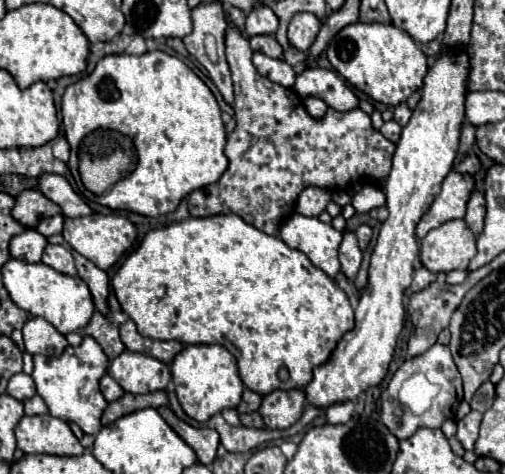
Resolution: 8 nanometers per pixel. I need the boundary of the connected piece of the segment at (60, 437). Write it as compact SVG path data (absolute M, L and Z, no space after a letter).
M50 413L36 417L22 417L16 425L18 447L24 453L48 453L48 455L82 455L84 447L72 433L66 421L52 417Z

